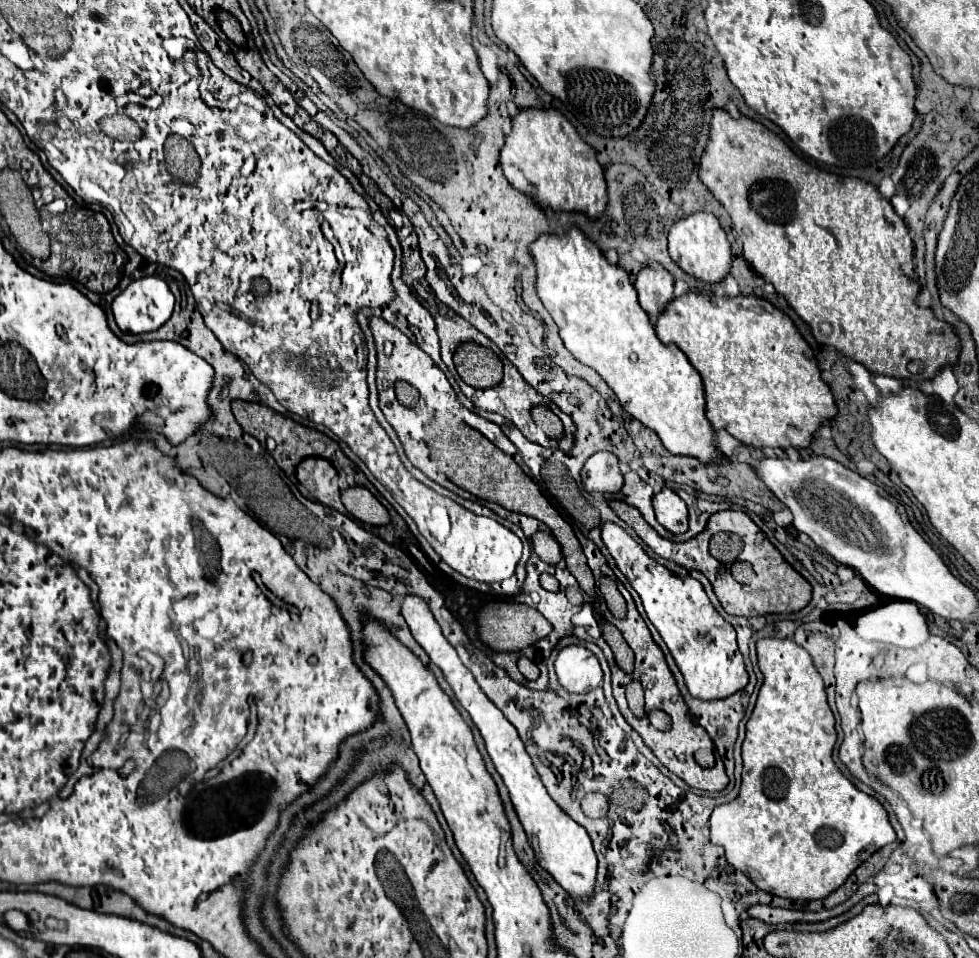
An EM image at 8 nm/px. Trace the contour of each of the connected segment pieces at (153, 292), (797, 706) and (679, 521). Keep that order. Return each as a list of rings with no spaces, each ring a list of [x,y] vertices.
[[[142,276],[140,280],[132,282],[122,294],[118,294],[112,302],[112,314],[122,332],[130,334],[144,334],[158,330],[164,322],[170,320],[174,310],[174,294],[170,292],[168,284],[158,276]]]
[[[762,638],[756,642],[756,652],[758,652],[758,666],[760,672],[764,676],[764,684],[760,688],[754,712],[746,724],[746,740],[742,744],[742,760],[744,760],[744,770],[742,770],[742,786],[740,786],[740,794],[722,806],[716,806],[712,816],[710,816],[710,842],[712,844],[720,844],[726,850],[726,860],[742,870],[758,888],[782,896],[782,898],[792,898],[792,900],[820,900],[826,898],[830,892],[834,892],[836,888],[840,888],[846,878],[864,862],[868,860],[876,850],[880,850],[886,844],[892,844],[896,840],[896,832],[890,826],[888,820],[888,812],[884,810],[884,806],[876,800],[870,798],[868,794],[860,792],[834,764],[832,760],[832,748],[836,744],[836,730],[834,730],[834,716],[832,710],[826,702],[826,690],[824,690],[824,682],[822,676],[818,674],[818,670],[814,668],[812,656],[798,646],[794,640],[790,638]]]
[[[662,488],[652,498],[652,504],[654,504],[658,522],[666,530],[670,530],[674,534],[688,530],[688,506],[676,492],[672,492],[670,488]]]

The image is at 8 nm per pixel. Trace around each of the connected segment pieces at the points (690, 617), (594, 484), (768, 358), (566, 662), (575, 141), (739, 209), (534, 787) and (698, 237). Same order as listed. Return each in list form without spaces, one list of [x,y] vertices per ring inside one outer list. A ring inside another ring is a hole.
[[[632,536],[602,540],[616,560],[620,572],[638,592],[648,620],[666,642],[672,658],[676,660],[676,666],[686,680],[690,694],[700,700],[716,700],[732,696],[734,692],[746,688],[748,672],[736,644],[736,632],[732,624],[716,612],[702,584],[690,576],[676,576],[668,568],[660,566],[654,558],[646,556],[644,548]],[[700,632],[706,632],[706,638],[700,638]]]
[[[610,452],[592,454],[584,464],[582,482],[588,492],[620,492],[624,478],[618,468],[618,458]]]
[[[684,292],[670,300],[654,326],[664,344],[676,344],[698,370],[706,394],[706,418],[712,428],[724,428],[736,440],[754,448],[804,448],[816,428],[836,416],[830,388],[822,382],[812,348],[800,336],[792,320],[774,304],[756,296],[716,298],[712,294]]]
[[[582,646],[564,648],[558,654],[554,668],[560,686],[572,694],[592,692],[602,682],[602,668],[598,658]]]
[[[522,108],[512,120],[510,134],[506,134],[500,164],[516,190],[538,198],[554,210],[580,210],[590,218],[600,218],[604,212],[608,200],[604,170],[596,160],[594,148],[580,138],[560,110]]]
[[[714,108],[698,176],[730,214],[746,260],[788,300],[796,314],[810,324],[818,342],[834,346],[844,356],[864,364],[870,372],[910,378],[914,382],[932,378],[944,364],[956,362],[958,338],[954,330],[946,322],[938,322],[930,308],[918,308],[914,304],[914,296],[918,294],[912,266],[914,246],[904,220],[894,212],[892,204],[880,196],[874,184],[816,168],[794,154],[782,138],[760,122],[748,116],[732,118],[722,108]],[[820,322],[832,326],[830,336],[820,334]],[[912,360],[924,364],[920,374],[908,370]]]
[[[406,596],[402,600],[402,616],[406,620],[406,624],[410,626],[410,632],[414,636],[414,640],[424,648],[424,652],[430,656],[430,662],[436,664],[446,682],[450,684],[450,688],[454,690],[454,696],[458,698],[458,702],[468,710],[472,722],[476,724],[476,728],[480,730],[486,750],[498,770],[498,774],[502,776],[512,804],[516,808],[516,814],[520,818],[520,824],[526,830],[526,836],[530,840],[530,846],[536,854],[538,864],[576,900],[580,902],[588,902],[594,898],[594,886],[596,886],[596,868],[598,868],[598,860],[592,848],[592,840],[588,836],[588,832],[574,822],[546,792],[538,772],[532,766],[532,760],[528,756],[528,752],[524,750],[524,744],[518,736],[518,730],[504,718],[504,714],[486,698],[486,694],[480,690],[480,686],[476,684],[472,672],[460,662],[454,646],[444,638],[438,622],[434,620],[430,608],[426,606],[424,600],[416,598],[416,596]]]
[[[696,212],[682,220],[676,220],[668,230],[668,250],[672,260],[688,274],[706,280],[720,282],[730,270],[730,244],[726,240],[726,232],[722,230],[718,218],[708,212]]]

